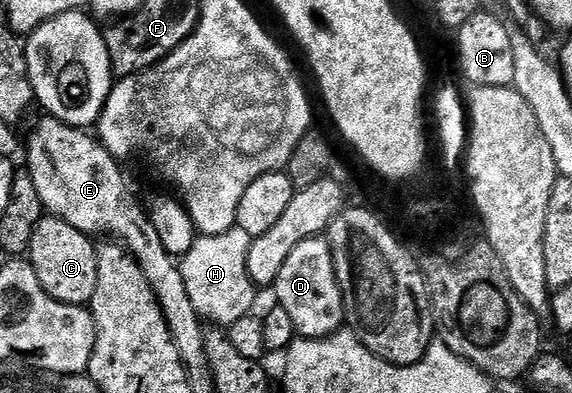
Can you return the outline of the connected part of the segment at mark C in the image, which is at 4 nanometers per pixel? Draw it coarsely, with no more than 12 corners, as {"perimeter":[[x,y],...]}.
{"perimeter":[[44,218],[52,244],[30,263],[47,296],[84,306],[96,289],[97,249],[65,220]]}

